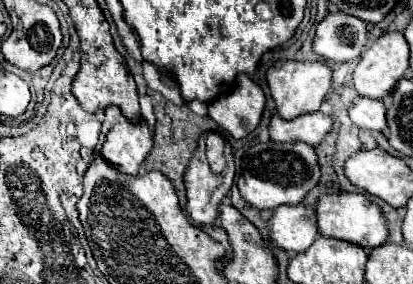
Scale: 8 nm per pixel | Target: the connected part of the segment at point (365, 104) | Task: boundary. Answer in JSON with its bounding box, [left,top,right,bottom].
[350,98,388,132]

